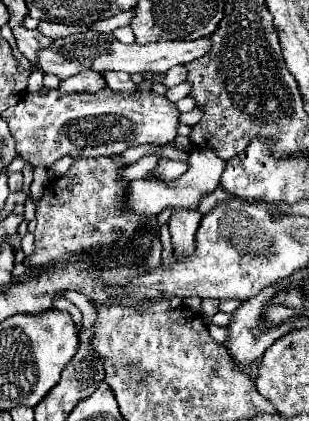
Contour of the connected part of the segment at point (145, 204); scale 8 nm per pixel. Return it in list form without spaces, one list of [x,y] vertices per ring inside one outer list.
[[[193,149],[189,155],[189,169],[175,181],[165,183],[161,179],[135,179],[129,183],[129,209],[137,211],[139,215],[159,215],[165,207],[183,207],[183,209],[197,209],[199,201],[213,193],[221,183],[221,173],[225,169],[227,161],[221,161],[211,149]]]

